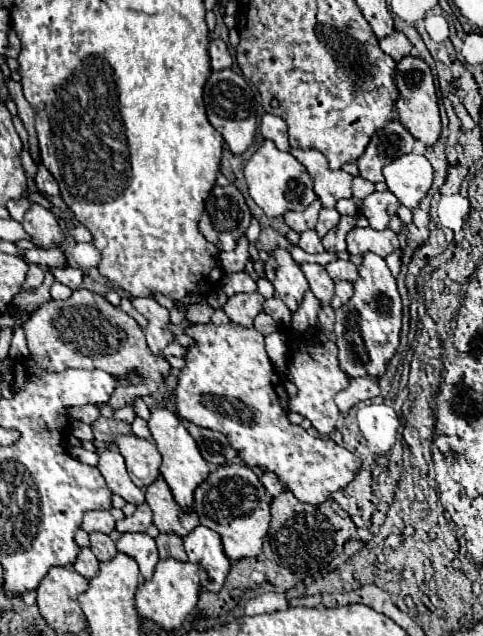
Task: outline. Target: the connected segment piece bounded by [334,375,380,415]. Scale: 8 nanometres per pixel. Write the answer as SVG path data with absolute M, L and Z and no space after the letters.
M362 377L362 379L350 379L350 385L348 389L344 389L342 393L338 393L334 397L340 413L348 413L354 405L362 403L362 401L368 401L368 399L374 399L380 395L380 389L378 389L378 383L372 379L372 377Z

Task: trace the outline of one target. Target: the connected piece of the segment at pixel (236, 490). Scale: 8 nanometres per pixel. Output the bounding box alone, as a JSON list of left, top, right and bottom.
[194,465,270,561]

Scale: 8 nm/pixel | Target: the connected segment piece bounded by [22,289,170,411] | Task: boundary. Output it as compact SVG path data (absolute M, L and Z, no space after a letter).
M76 289L68 299L46 301L42 303L32 317L22 325L26 343L30 349L30 359L36 361L44 371L64 371L64 369L102 369L112 375L126 375L132 369L138 369L144 381L138 387L126 385L116 389L108 407L114 411L120 407L134 407L138 397L154 395L160 381L170 371L170 363L162 355L154 355L148 345L142 327L120 307L110 305L102 295L88 289Z

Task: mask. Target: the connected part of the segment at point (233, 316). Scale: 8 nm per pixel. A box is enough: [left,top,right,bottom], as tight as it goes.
[222,293,264,327]

